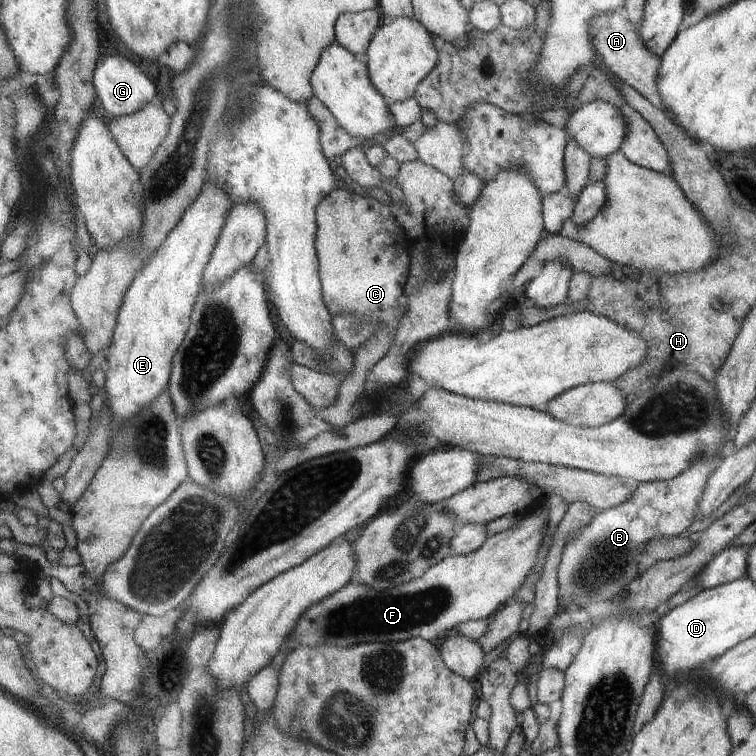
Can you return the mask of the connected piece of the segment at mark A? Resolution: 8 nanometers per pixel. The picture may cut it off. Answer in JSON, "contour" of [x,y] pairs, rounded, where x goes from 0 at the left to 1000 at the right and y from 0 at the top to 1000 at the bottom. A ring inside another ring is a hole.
{"contour":[[[821,15],[800,16],[778,33],[778,44],[788,62],[788,71],[795,74],[795,79],[806,90],[807,98],[813,101],[813,104],[821,106],[824,111],[835,114],[837,119],[843,119],[864,140],[876,147],[880,146],[874,127],[869,124],[869,110],[866,108],[873,75],[858,69],[853,63],[853,58],[848,58],[848,50],[843,48],[840,33],[835,32]]]}

